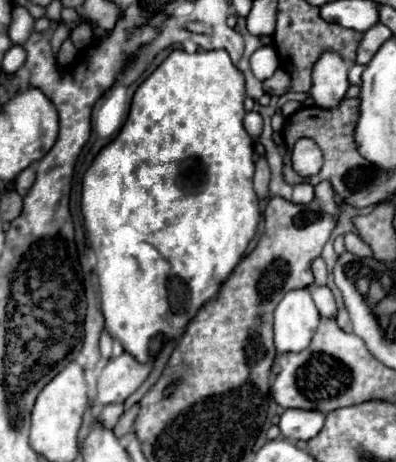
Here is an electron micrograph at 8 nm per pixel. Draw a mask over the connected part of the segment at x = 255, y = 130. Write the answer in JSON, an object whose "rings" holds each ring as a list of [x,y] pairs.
{"rings":[[[249,112],[249,114],[245,116],[243,124],[245,124],[245,130],[247,130],[249,136],[259,136],[259,134],[261,134],[263,120],[261,120],[261,116],[259,116],[257,112]]]}

